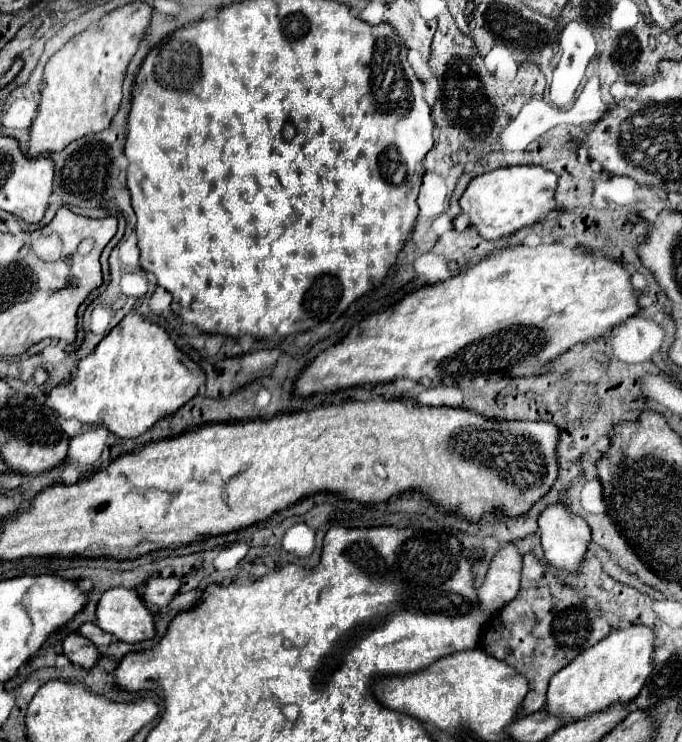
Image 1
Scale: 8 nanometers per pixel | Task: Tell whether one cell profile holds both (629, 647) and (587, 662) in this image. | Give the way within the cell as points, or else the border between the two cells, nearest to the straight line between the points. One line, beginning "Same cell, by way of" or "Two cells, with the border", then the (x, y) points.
Same cell, by way of (594, 658)

